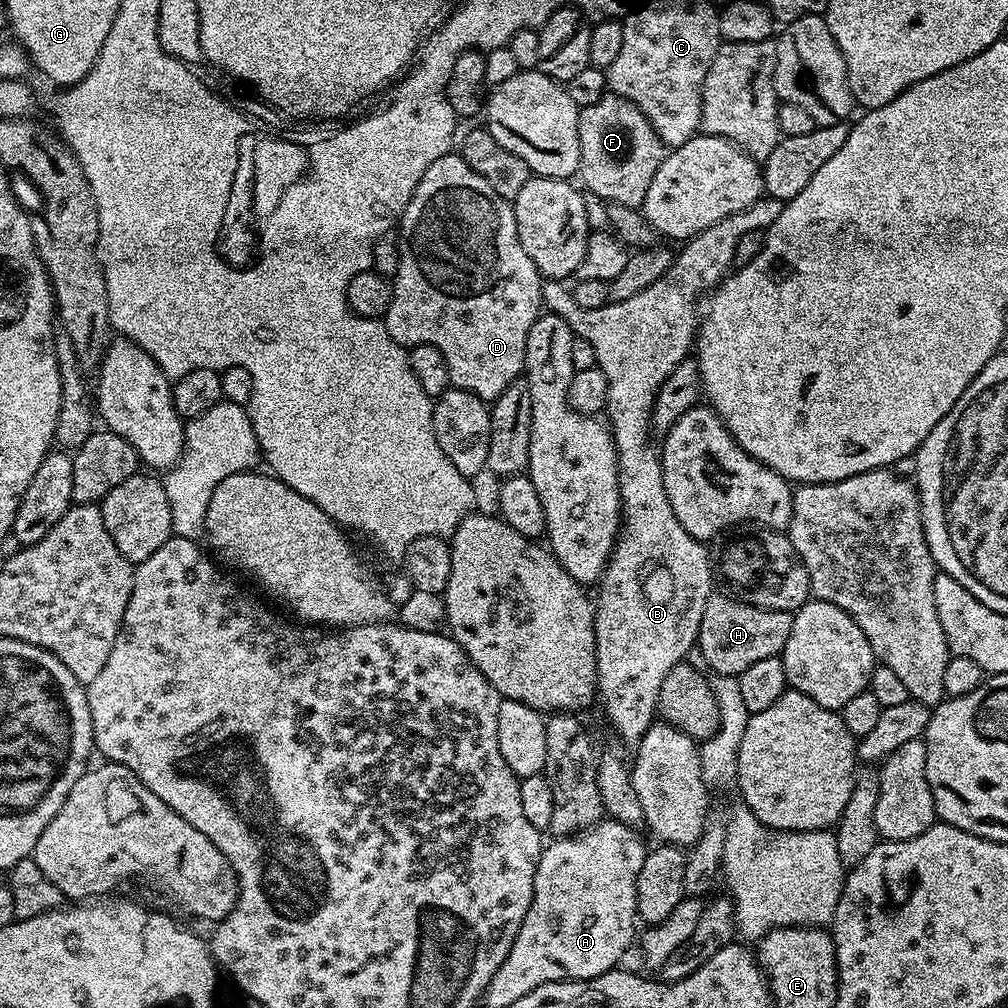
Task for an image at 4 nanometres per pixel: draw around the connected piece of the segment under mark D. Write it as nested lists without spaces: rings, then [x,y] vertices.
[[[449,154],[438,158],[430,166],[430,170],[426,170],[426,174],[422,174],[422,182],[418,182],[406,210],[400,215],[398,235],[400,238],[398,270],[395,276],[391,277],[390,310],[386,310],[382,321],[390,338],[394,338],[396,344],[405,346],[413,344],[438,346],[438,350],[442,350],[442,358],[446,358],[446,370],[450,370],[451,387],[466,390],[485,402],[497,400],[502,394],[502,390],[506,390],[506,386],[510,386],[510,382],[521,379],[524,372],[526,338],[530,334],[530,326],[534,326],[534,322],[542,314],[542,277],[534,266],[534,262],[530,262],[530,254],[526,254],[526,250],[522,250],[512,204],[498,194],[494,194],[493,188],[486,183],[486,178],[478,178],[478,174],[474,174],[474,170],[470,170],[470,166],[466,166],[463,156]]]

